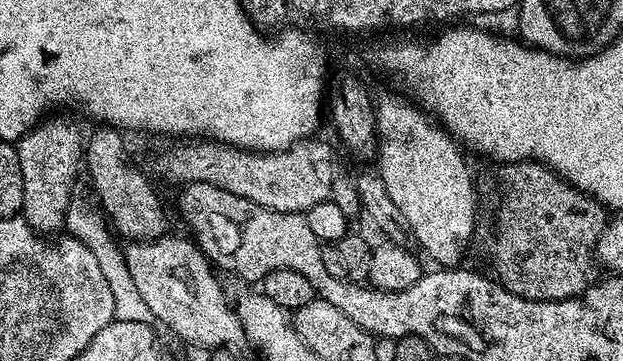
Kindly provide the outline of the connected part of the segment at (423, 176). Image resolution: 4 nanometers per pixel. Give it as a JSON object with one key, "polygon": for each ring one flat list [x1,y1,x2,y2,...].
{"polygon":[[386,99,377,104,378,112,378,153,376,173,384,181,384,189,392,197,392,202,404,213,410,226,415,244,419,243,442,269,459,266,462,254,474,235,474,222,478,219,478,195,474,192,474,179,463,148,448,134,441,123,435,121,421,106,401,103,398,99]]}

